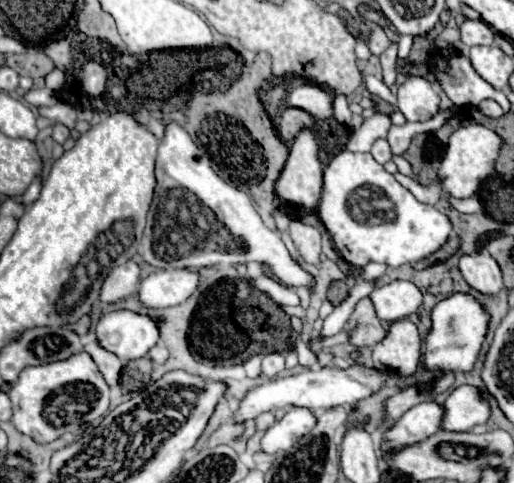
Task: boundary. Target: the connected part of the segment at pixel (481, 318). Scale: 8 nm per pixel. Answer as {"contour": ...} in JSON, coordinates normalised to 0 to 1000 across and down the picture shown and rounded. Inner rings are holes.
{"contour":[[[883,607],[879,615],[856,623],[840,640],[840,681],[837,694],[825,702],[829,760],[856,768],[883,768],[883,772],[914,768],[934,731],[934,714],[946,694],[946,673],[949,673],[949,652],[918,611]]]}

